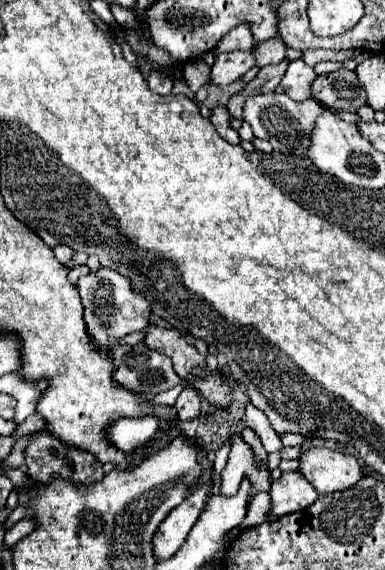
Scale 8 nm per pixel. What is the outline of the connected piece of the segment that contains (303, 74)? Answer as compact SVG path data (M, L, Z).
M291 61L287 73L281 79L281 85L285 89L285 93L291 99L315 99L311 93L311 83L315 81L317 73L305 65L303 61Z

